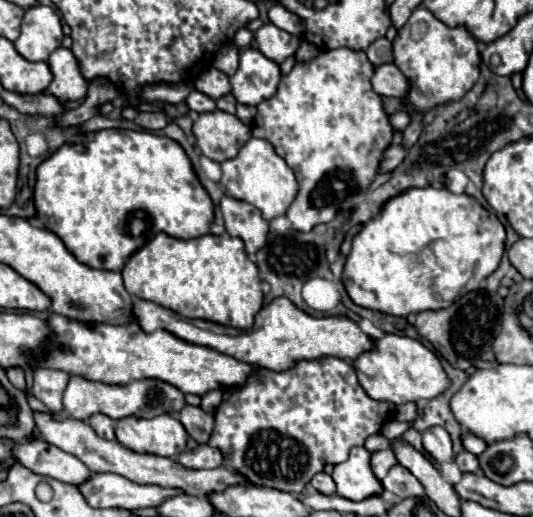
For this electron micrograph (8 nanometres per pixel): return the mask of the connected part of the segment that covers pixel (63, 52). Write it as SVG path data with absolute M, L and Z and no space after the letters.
M60 47L56 49L50 59L50 69L54 73L54 81L46 89L46 93L56 95L60 101L80 101L86 97L88 81L80 73L80 63L76 61L72 49Z

